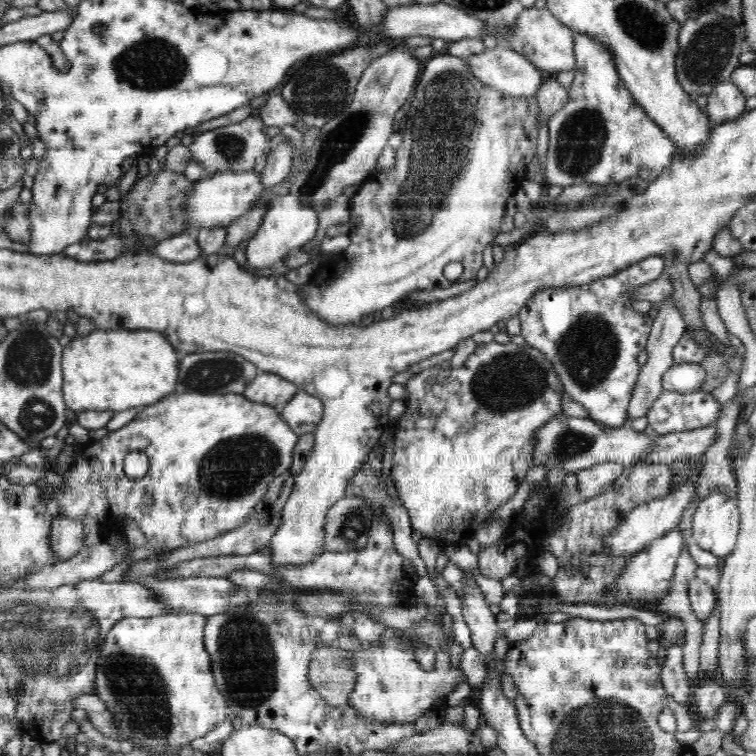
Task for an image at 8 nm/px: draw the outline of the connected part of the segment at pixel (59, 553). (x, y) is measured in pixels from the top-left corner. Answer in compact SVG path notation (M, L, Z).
M57 516L52 522L50 547L59 561L66 561L75 556L84 547L86 534L79 522L63 516Z

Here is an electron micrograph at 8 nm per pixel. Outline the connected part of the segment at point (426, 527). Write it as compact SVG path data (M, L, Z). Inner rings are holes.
M494 340L488 344L477 345L474 352L459 368L450 367L448 370L444 370L440 366L436 366L423 370L408 379L404 383L404 387L408 391L406 398L403 399L406 410L398 418L394 430L394 455L390 478L394 481L400 503L409 513L413 532L416 531L416 533L421 533L424 538L440 542L442 547L463 544L466 540L473 538L476 530L490 518L490 514L511 500L518 490L519 483L528 474L528 470L534 467L531 465L533 463L531 462L533 457L531 452L535 445L535 440L533 440L535 432L554 415L562 413L562 399L565 392L563 392L561 382L552 368L551 362L543 355L542 351L527 343L524 345L516 345L512 342L500 344Z

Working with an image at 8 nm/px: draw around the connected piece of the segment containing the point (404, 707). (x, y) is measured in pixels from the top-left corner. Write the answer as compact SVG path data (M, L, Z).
M388 627L384 632L380 644L363 644L362 650L350 651L352 670L356 680L352 692L349 694L349 704L362 718L381 722L382 724L413 724L426 712L426 710L442 710L445 708L446 696L466 678L464 671L459 667L454 668L450 661L450 653L437 652L436 664L431 671L426 671L422 665L414 659L414 652L423 645L417 634Z

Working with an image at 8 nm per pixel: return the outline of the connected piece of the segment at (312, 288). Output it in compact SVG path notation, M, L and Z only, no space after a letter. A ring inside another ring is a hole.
M442 54L434 56L426 62L424 72L419 78L414 93L414 100L407 105L406 115L399 128L401 133L401 144L396 154L396 164L389 170L374 172L372 176L360 184L360 188L351 198L350 216L346 222L349 227L347 234L350 237L350 244L342 252L340 258L334 261L323 261L316 270L314 276L306 284L300 286L300 292L303 294L303 302L308 305L308 309L322 317L324 321L332 325L345 325L348 323L359 324L360 319L367 314L381 311L382 309L392 307L399 309L403 302L408 303L408 293L417 290L430 290L433 288L448 288L453 282L446 279L442 274L444 266L450 262L461 262L463 273L458 279L467 281L476 278L476 274L483 266L482 250L492 242L500 231L500 222L506 212L506 201L509 196L513 196L521 183L526 180L527 167L530 162L536 159L536 143L538 136L539 122L537 121L538 102L535 96L513 98L512 96L503 96L494 88L483 84L476 79L472 68L467 64L464 58Z

